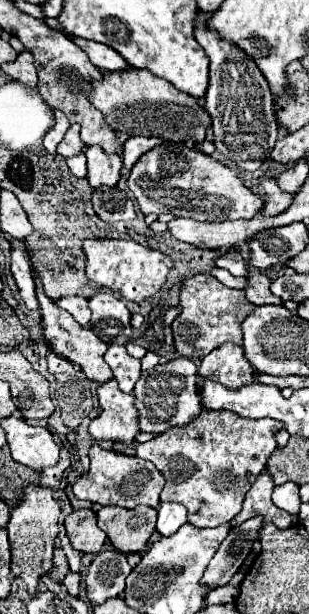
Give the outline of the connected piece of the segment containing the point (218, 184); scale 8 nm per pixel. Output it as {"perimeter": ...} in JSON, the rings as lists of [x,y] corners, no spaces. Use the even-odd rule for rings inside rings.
{"perimeter":[[[162,143],[144,153],[128,177],[128,187],[144,215],[172,213],[196,221],[232,221],[250,219],[262,209],[262,199],[242,183],[234,169],[186,143]]]}

